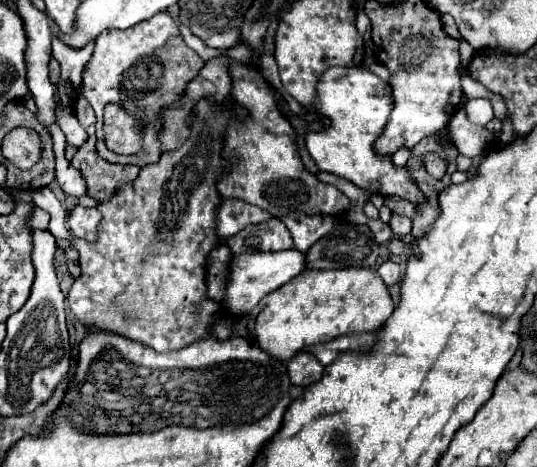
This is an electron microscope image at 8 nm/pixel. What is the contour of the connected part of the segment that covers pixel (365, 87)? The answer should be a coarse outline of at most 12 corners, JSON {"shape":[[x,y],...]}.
{"shape":[[360,66],[326,68],[302,108],[320,170],[374,194],[424,200],[406,168],[376,156],[392,90]]}

